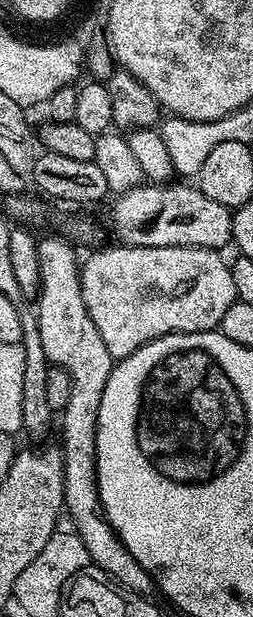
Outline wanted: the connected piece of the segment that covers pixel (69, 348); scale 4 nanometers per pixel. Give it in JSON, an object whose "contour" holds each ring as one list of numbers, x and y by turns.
{"contour":[[57,235,38,238,37,247,41,270,41,287,35,298,39,341,43,341,43,353,49,358,50,364,67,369,71,377,71,401,67,401,64,411,59,415,59,446,65,454,64,510,73,518,72,526,81,536,92,566,113,582,148,596,149,590,152,592,155,587,153,578,141,568,135,557,131,557,131,553,127,553,120,537,105,520,97,488,95,441,99,401,103,401,103,389,107,389,107,377,111,377,115,361,111,353,107,353,107,345,103,345,103,337,99,337,99,329,95,329,95,321,91,321,91,313,87,313,87,305,83,301,78,248,68,238,60,239]]}

